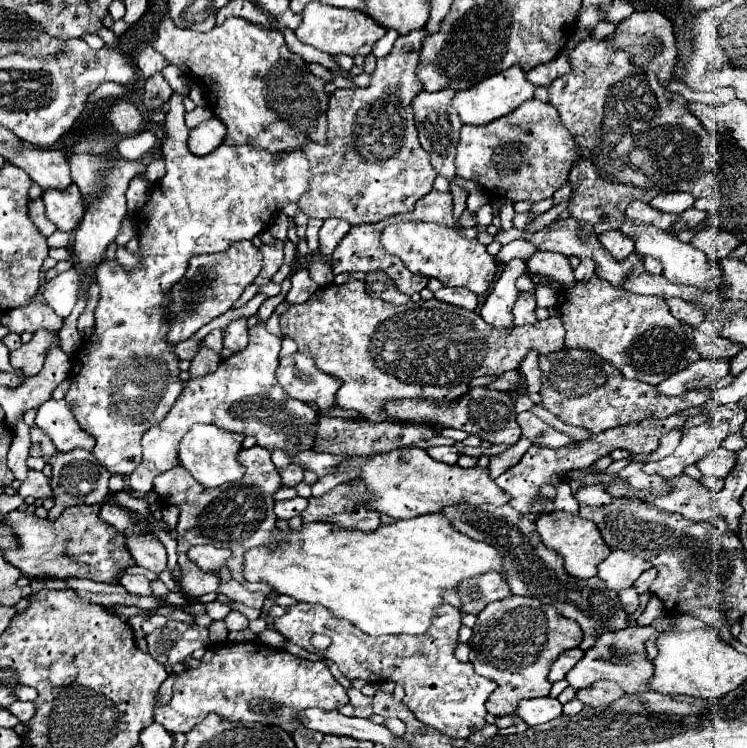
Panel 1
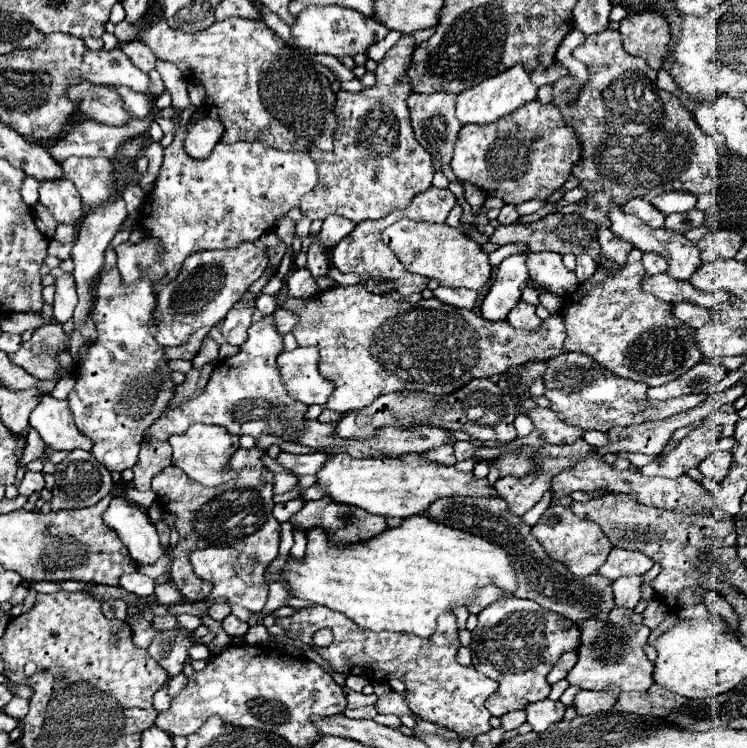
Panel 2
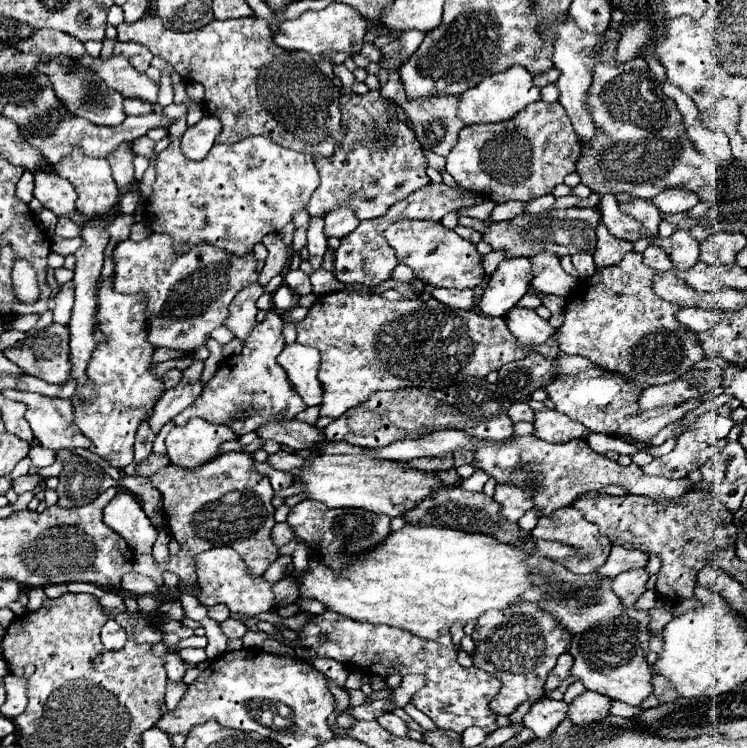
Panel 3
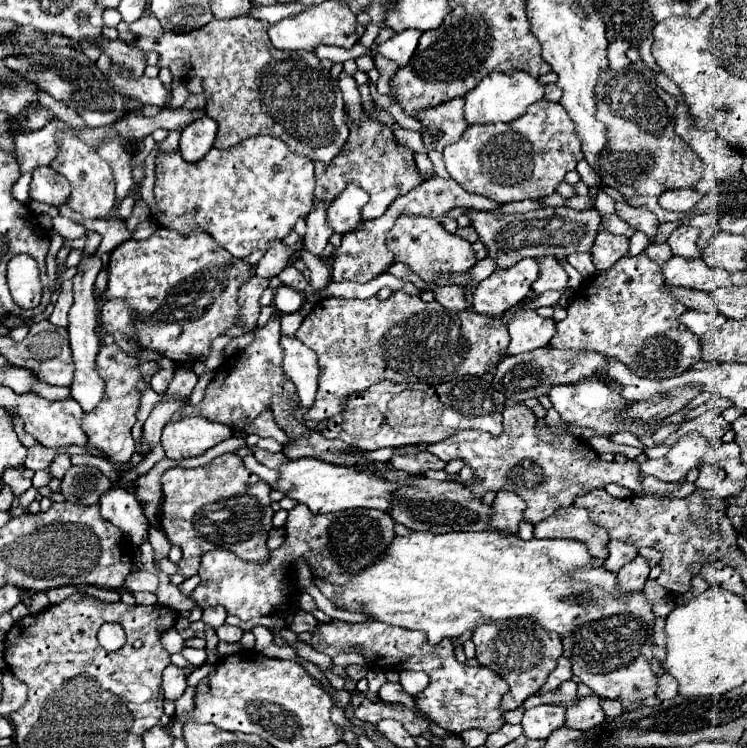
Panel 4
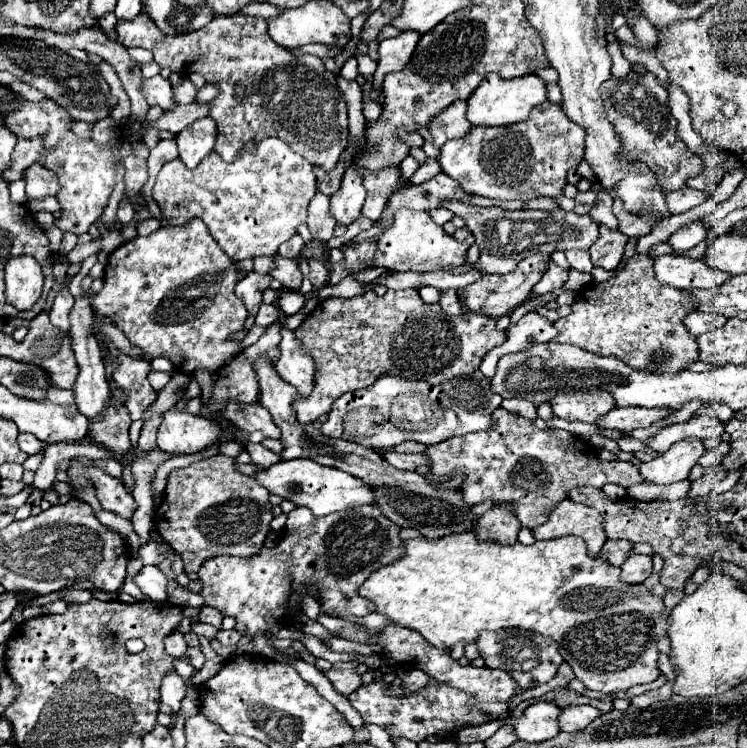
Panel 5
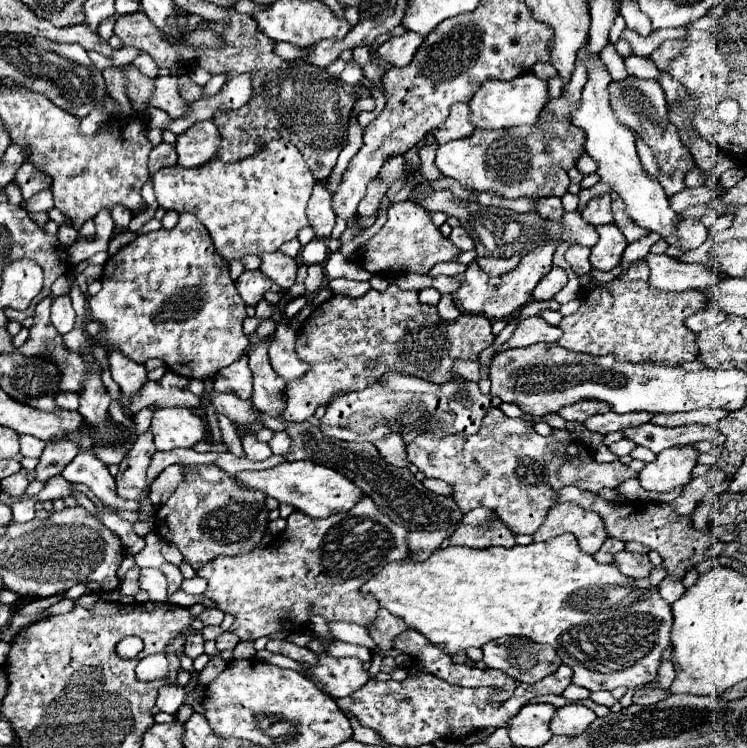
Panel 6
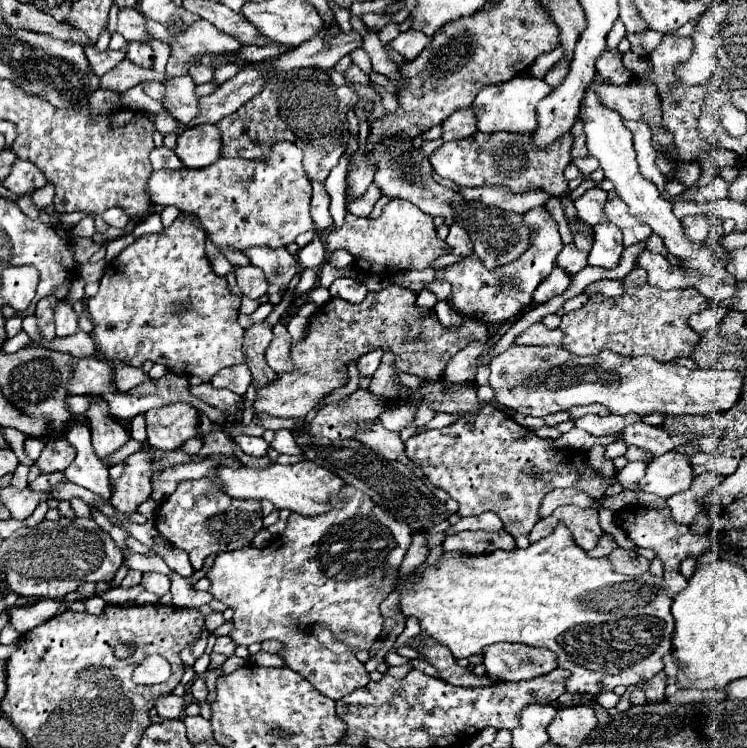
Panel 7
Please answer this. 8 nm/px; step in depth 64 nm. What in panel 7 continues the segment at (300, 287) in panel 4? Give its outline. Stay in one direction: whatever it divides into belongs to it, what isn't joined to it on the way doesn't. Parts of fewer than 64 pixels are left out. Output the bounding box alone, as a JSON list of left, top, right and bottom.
[242,248,298,288]

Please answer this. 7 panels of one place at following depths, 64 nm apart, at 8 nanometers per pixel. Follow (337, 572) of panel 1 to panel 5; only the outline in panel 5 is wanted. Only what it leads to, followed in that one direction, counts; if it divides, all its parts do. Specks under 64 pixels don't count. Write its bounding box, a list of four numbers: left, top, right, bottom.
[358,534,668,694]

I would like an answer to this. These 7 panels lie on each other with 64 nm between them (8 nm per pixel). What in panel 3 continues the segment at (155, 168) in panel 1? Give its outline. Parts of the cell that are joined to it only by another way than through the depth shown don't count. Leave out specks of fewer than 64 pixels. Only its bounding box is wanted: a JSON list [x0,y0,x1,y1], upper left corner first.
[132,136,154,158]

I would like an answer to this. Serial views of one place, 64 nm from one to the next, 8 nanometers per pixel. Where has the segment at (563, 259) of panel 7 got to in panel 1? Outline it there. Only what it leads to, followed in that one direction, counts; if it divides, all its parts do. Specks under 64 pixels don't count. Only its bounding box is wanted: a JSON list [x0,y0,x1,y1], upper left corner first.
[574,258,596,282]

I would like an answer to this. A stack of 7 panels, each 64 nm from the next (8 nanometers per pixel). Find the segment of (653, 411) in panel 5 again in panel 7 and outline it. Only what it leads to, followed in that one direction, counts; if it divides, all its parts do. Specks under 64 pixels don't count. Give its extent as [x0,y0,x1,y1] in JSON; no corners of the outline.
[574,414,640,436]

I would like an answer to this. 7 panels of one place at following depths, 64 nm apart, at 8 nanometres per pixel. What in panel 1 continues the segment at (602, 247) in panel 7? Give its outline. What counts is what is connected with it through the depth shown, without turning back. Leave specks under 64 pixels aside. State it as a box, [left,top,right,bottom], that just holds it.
[598,230,634,262]

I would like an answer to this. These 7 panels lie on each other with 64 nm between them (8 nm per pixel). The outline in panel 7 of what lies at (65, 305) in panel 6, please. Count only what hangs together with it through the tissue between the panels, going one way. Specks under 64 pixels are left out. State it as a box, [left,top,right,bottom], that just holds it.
[54,302,78,336]

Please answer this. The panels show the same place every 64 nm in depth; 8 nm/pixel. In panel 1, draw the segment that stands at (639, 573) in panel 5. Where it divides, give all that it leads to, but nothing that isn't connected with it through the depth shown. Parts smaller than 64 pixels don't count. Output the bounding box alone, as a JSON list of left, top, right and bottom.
[618,586,638,614]

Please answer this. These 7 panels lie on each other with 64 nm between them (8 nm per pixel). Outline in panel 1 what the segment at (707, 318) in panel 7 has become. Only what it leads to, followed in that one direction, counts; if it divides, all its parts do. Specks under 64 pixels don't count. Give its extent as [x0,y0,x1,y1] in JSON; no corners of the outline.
[666,298,704,326]

